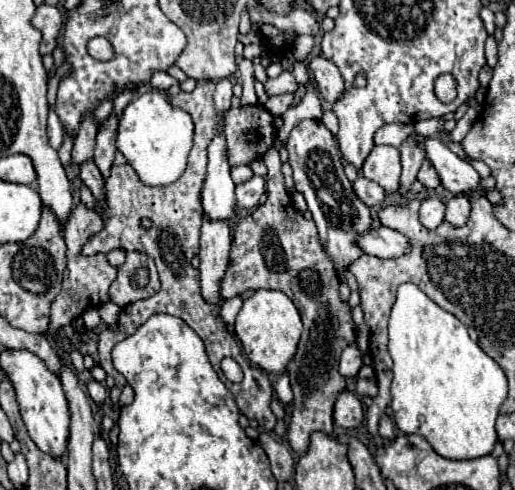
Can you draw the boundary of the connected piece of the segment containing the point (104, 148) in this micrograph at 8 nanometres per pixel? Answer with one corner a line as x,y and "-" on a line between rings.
111,114
109,120
105,122
103,130
97,134
97,146
95,146
95,164
99,166
99,172
103,178
109,178
111,166
113,166
113,156
117,152
115,148
115,134
117,134
117,118

